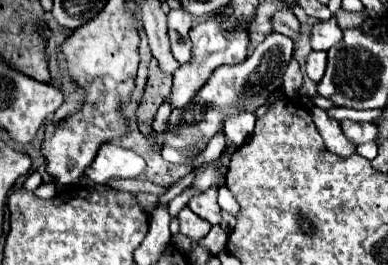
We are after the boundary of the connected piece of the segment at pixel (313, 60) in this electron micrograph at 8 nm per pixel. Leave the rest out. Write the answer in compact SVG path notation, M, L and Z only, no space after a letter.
M311 52L307 58L307 74L311 80L319 82L327 68L327 52Z

